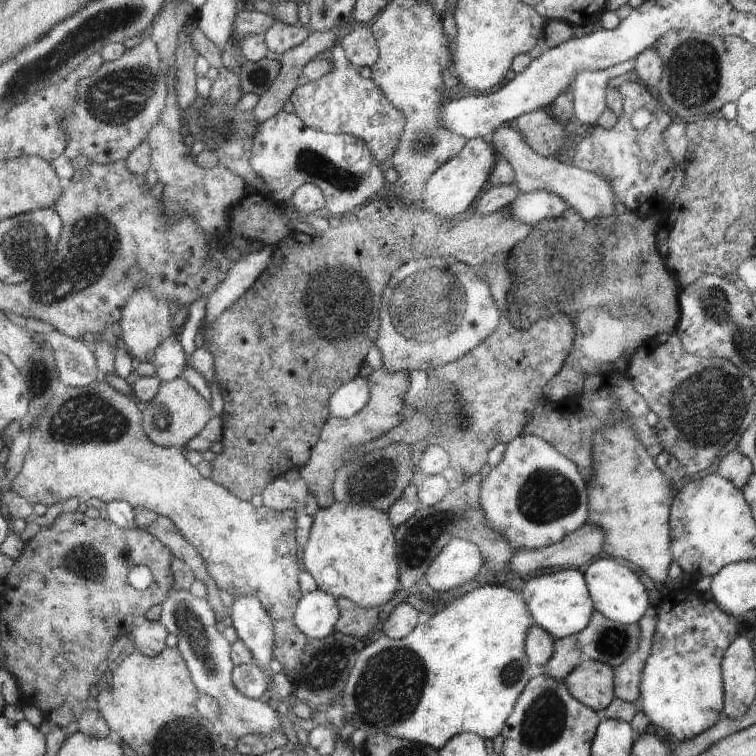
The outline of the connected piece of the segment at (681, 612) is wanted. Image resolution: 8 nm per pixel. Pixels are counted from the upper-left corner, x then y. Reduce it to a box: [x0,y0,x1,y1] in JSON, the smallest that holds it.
[639,592,736,741]

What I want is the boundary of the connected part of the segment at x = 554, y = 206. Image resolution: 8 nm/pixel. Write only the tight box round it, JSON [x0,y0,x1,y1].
[511,191,567,225]

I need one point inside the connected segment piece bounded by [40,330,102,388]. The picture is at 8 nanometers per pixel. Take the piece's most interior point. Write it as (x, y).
(77, 363)

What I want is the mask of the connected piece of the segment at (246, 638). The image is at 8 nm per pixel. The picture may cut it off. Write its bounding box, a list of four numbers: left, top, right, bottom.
[229,595,275,687]

